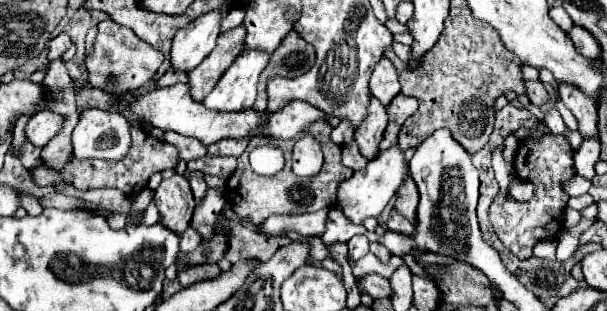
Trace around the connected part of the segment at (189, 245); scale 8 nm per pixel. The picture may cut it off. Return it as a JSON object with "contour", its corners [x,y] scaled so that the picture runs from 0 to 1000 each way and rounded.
{"contour":[[[316,727],[297,759],[297,804],[303,817],[323,804],[329,785],[333,785],[333,765],[329,765],[329,752],[323,752],[323,740],[316,740]]]}

